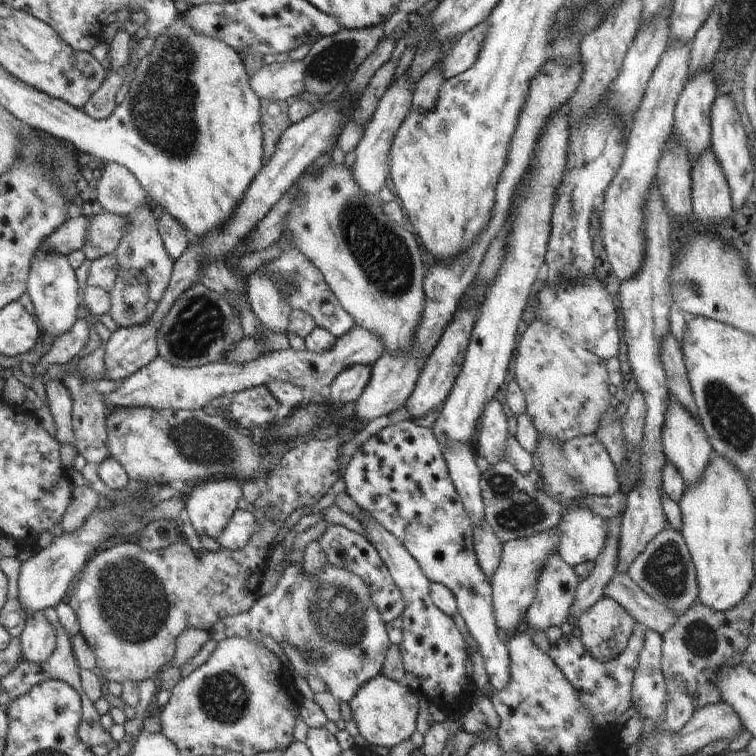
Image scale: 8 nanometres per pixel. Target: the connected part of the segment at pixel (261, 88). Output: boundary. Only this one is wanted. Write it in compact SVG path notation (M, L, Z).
M286 60L280 64L263 65L258 72L249 75L248 84L260 100L287 101L304 92L304 78L304 64Z

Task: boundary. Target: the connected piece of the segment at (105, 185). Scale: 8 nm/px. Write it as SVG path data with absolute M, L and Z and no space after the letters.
M102 163L100 167L102 176L96 192L104 211L126 217L150 203L138 180L124 166Z

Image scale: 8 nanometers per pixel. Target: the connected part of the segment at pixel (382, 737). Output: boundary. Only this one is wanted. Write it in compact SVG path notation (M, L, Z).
M383 675L366 682L354 698L348 702L352 711L352 719L362 737L378 747L389 750L410 740L416 729L419 711L419 698L405 685Z

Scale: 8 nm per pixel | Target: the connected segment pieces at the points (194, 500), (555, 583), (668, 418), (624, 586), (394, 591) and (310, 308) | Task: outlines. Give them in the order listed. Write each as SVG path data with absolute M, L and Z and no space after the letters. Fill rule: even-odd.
M204 480L195 482L194 490L190 492L190 498L186 500L186 512L190 524L192 524L196 534L217 539L220 532L225 530L226 524L230 524L230 518L238 509L238 501L243 498L240 483L236 480Z
M557 552L546 556L534 601L526 610L528 628L546 632L552 626L560 627L567 620L579 582L573 568Z
M672 398L668 402L668 410L664 414L664 423L665 427L662 428L664 455L667 457L668 462L674 466L674 470L680 472L682 482L684 482L685 488L688 488L688 486L696 484L702 478L706 466L708 466L714 455L712 446L708 442L703 426L696 422L694 416L690 416L688 410L682 408L680 402L676 402Z
M616 572L606 584L603 594L604 597L618 602L636 623L660 635L672 628L678 622L678 616L681 616L680 612L668 610L664 604L658 604L654 598L642 592L642 588L626 572Z
M332 525L330 528L326 528L326 532L320 536L318 544L320 544L322 554L326 556L328 564L356 574L368 586L370 602L376 606L382 622L386 624L400 616L401 612L404 611L404 598L402 598L398 586L394 584L388 568L380 559L378 550L372 546L365 536L352 532L352 530L348 530L342 525Z
M292 246L282 248L282 254L276 260L264 262L262 266L258 266L258 270L254 270L254 274L260 276L260 282L262 282L262 278L268 278L270 284L276 284L280 296L292 306L292 309L308 312L314 318L317 327L328 330L328 333L336 339L342 338L344 334L348 334L354 328L354 318L340 306L340 302L332 294L332 290L326 284L318 268L296 248L292 248Z

